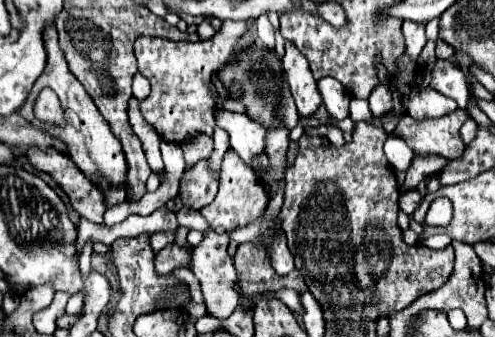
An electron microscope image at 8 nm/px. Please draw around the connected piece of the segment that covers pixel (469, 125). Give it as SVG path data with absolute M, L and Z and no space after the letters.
M467 119L461 127L461 137L465 141L465 145L469 145L473 141L473 137L477 137L477 123L473 119Z

